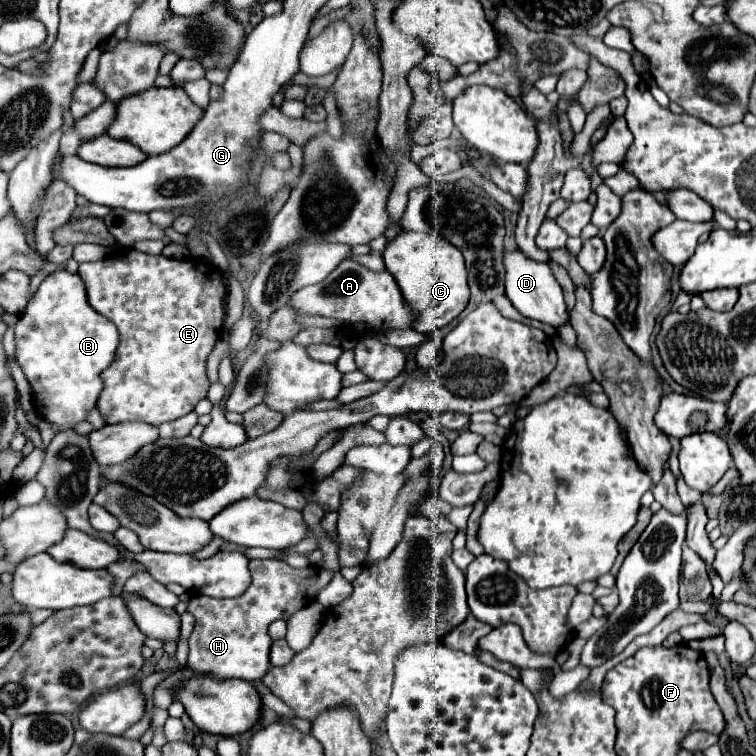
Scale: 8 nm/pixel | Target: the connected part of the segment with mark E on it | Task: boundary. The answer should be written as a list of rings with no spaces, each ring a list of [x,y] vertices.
[[[137,249],[105,257],[95,263],[81,263],[79,277],[87,287],[89,305],[105,315],[119,329],[119,347],[113,363],[103,371],[103,391],[97,397],[97,409],[105,423],[141,421],[161,425],[175,421],[195,409],[207,397],[207,357],[221,335],[225,319],[225,277],[219,267],[199,259],[169,259],[165,255],[149,255]]]

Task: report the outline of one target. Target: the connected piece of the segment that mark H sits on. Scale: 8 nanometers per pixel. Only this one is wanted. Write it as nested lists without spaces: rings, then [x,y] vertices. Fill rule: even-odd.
[[[251,559],[249,571],[253,581],[249,589],[235,599],[213,599],[207,595],[195,595],[189,599],[187,611],[195,617],[195,627],[189,637],[187,665],[193,671],[219,679],[261,679],[271,665],[269,623],[289,619],[295,611],[309,605],[311,597],[317,597],[317,593],[333,579],[333,571],[327,567],[307,565],[303,569],[293,569],[277,559]]]

